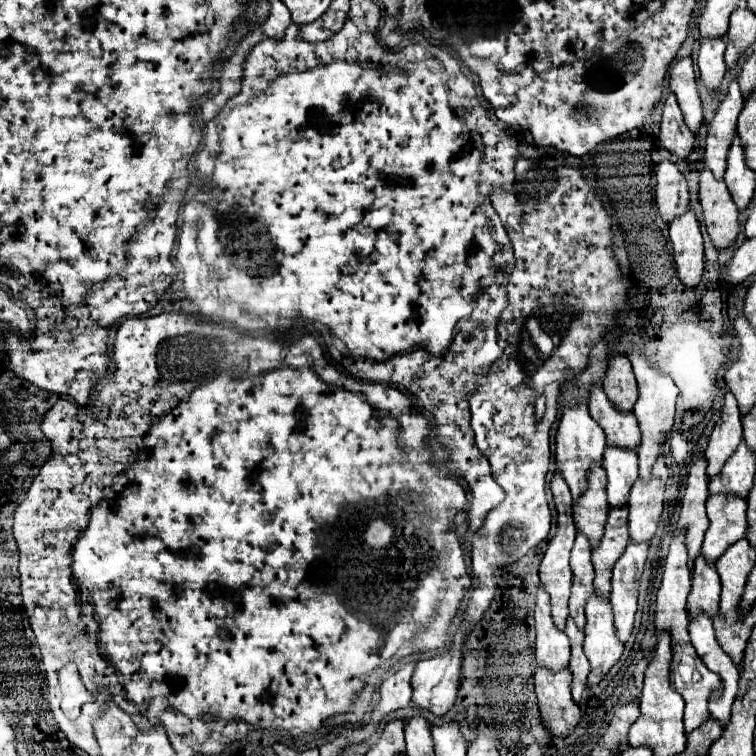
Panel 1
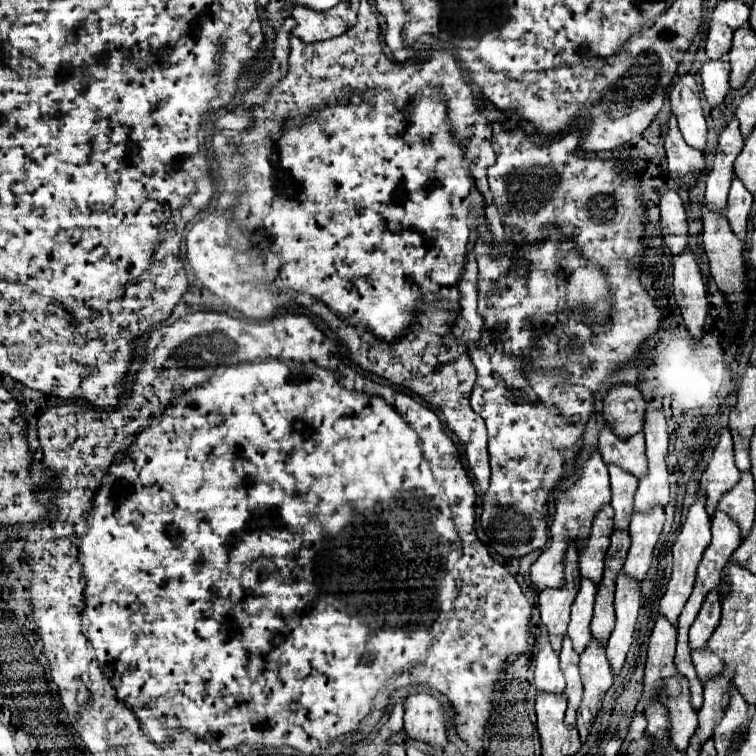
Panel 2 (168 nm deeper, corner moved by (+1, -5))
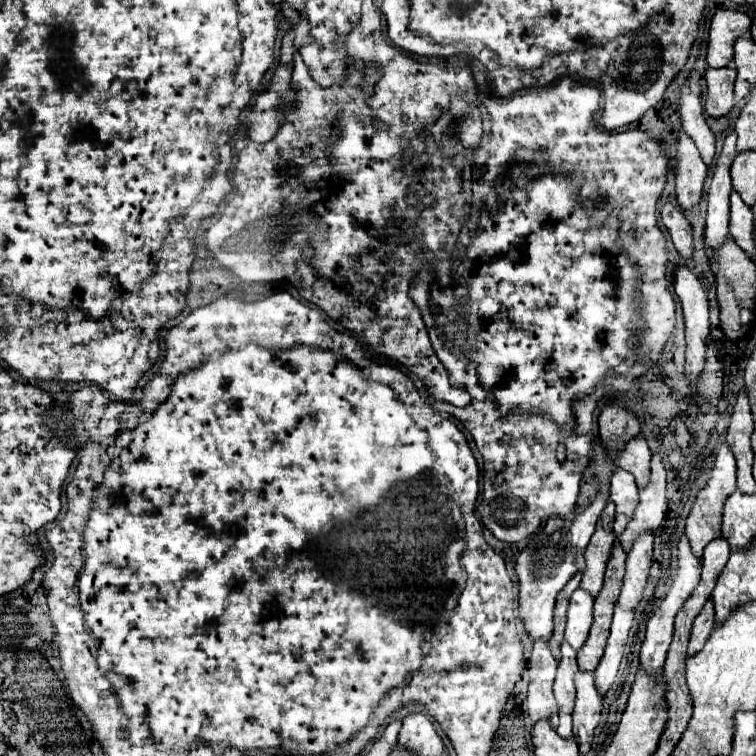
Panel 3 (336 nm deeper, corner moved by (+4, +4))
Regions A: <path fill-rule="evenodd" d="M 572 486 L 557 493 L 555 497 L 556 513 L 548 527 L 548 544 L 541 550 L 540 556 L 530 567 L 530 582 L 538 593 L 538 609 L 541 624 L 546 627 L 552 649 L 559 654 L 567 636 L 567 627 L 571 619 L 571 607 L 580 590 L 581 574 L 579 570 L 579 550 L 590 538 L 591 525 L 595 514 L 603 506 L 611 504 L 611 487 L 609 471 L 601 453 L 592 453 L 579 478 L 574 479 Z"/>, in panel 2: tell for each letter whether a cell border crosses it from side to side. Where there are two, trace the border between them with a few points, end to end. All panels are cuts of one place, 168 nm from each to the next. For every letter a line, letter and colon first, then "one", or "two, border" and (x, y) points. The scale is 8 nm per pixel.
A: two, border (578, 550), (572, 543), (565, 551), (564, 582), (560, 587), (544, 588), (539, 594)

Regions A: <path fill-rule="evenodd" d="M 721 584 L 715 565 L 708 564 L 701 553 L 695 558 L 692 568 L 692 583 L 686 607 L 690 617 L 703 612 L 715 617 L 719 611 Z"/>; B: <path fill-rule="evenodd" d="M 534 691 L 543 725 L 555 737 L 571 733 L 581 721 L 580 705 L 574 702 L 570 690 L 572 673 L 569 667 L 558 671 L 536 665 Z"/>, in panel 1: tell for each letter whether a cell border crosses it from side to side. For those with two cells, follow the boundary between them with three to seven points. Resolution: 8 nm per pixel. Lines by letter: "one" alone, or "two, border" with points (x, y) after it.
A: one
B: one

